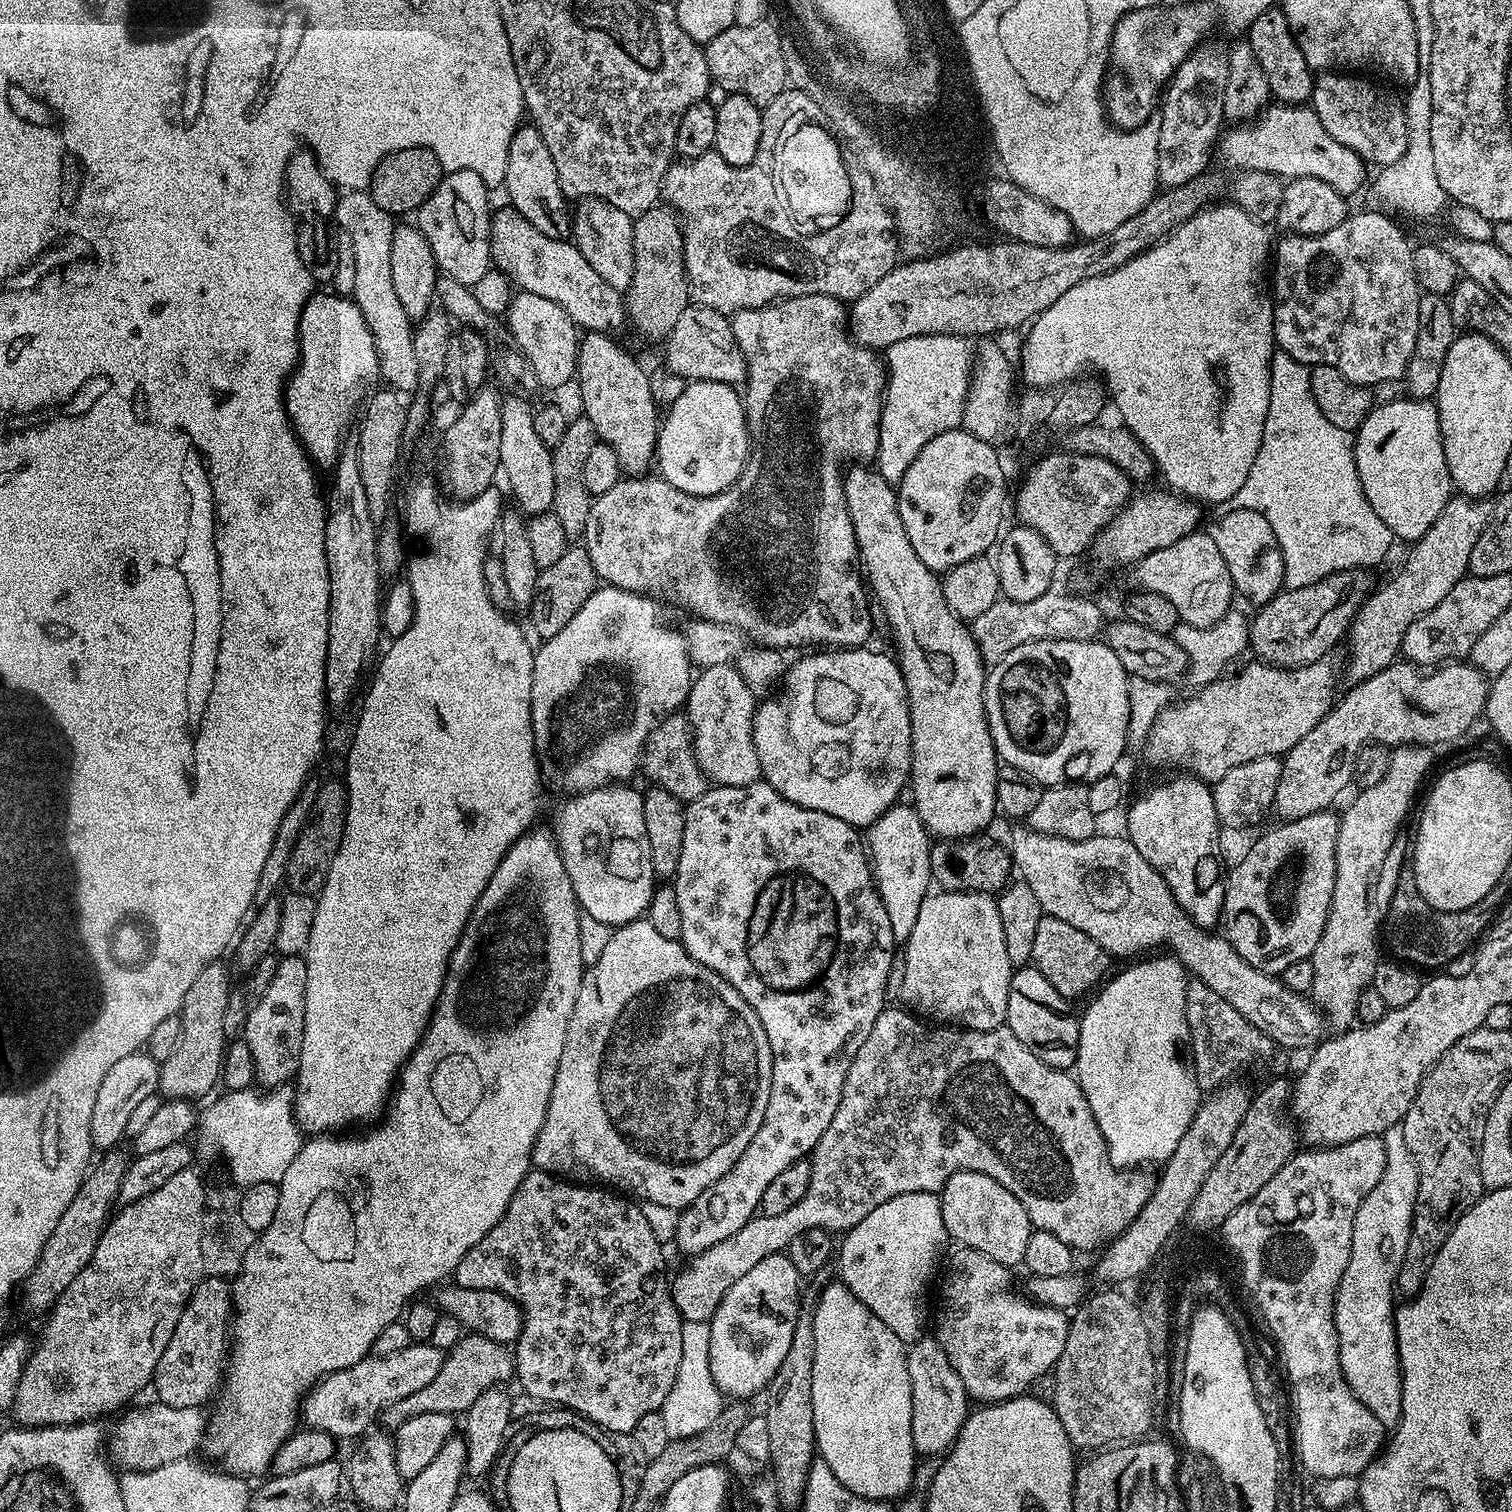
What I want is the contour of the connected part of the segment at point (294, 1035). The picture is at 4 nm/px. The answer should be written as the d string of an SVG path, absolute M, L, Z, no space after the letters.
M303 955L280 956L278 970L264 996L252 1004L243 1024L242 1038L254 1054L256 1079L264 1086L284 1086L300 1069L302 1034L306 1018L306 962Z

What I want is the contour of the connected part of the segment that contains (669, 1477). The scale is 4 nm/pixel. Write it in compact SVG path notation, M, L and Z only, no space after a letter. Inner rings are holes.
M764 1394L757 1395L755 1398L740 1398L735 1402L725 1403L717 1420L708 1429L702 1430L690 1438L670 1440L662 1454L645 1463L640 1495L634 1498L631 1507L636 1510L640 1507L648 1508L651 1506L652 1500L654 1504L663 1498L670 1490L670 1486L674 1486L674 1482L678 1482L678 1478L682 1478L682 1474L686 1474L698 1466L724 1462L728 1455L733 1454L742 1426L746 1425L750 1417L761 1415L762 1410L767 1407L768 1398Z

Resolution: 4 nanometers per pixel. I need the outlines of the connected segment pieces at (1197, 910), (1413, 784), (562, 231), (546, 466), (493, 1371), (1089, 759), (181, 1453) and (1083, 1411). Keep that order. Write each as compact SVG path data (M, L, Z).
M1191 774L1169 776L1169 780L1146 789L1144 796L1127 805L1126 835L1138 854L1170 886L1181 910L1198 928L1212 930L1220 924L1226 883L1225 869L1220 869L1222 825L1214 810L1212 788Z
M1423 744L1393 747L1386 776L1374 786L1357 791L1356 801L1339 817L1334 894L1322 938L1318 938L1310 957L1314 966L1310 999L1320 1009L1327 1027L1336 1028L1332 1030L1337 1033L1353 1027L1358 998L1370 987L1381 959L1376 939L1381 939L1384 917L1388 915L1388 896L1376 896L1376 887L1396 844L1400 823L1407 818L1424 775L1432 768L1432 752Z
M521 126L510 138L510 154L504 156L502 187L508 191L507 203L515 208L534 230L551 240L568 240L572 235L572 216L569 201L562 194L554 158L542 142L542 134L531 126Z
M505 395L500 401L502 410L502 450L500 451L500 467L502 476L508 479L508 488L517 500L519 511L535 518L547 512L554 502L554 462L552 449L538 438L538 430L534 430L533 405L528 405L520 396Z
M461 1335L460 1343L455 1344L445 1355L442 1370L434 1374L430 1386L422 1386L422 1390L410 1394L410 1398L398 1398L398 1402L386 1406L380 1411L378 1424L381 1424L381 1429L394 1430L417 1414L446 1414L455 1417L474 1406L474 1402L478 1402L478 1398L486 1390L503 1385L503 1380L511 1381L513 1376L514 1356L505 1345L485 1336Z
M1031 640L1022 646L1010 650L997 664L991 665L984 682L984 705L988 715L988 725L992 741L996 747L996 755L1001 761L1018 770L1022 774L1030 774L1042 786L1055 786L1069 782L1091 782L1111 776L1117 771L1116 763L1124 756L1124 748L1129 747L1128 742L1128 719L1130 718L1130 702L1128 701L1130 677L1118 662L1118 654L1106 642L1095 640Z
M151 1402L145 1408L136 1408L133 1412L125 1411L124 1417L120 1420L120 1425L116 1428L116 1460L114 1456L114 1464L117 1469L127 1470L129 1472L145 1472L146 1470L154 1470L158 1466L166 1466L170 1462L178 1462L179 1460L187 1460L193 1455L192 1451L199 1449L204 1443L206 1435L206 1416L203 1416L203 1411L200 1408L175 1408L174 1406L166 1406L159 1402Z
M1106 1288L1102 1291L1104 1292L1097 1296L1089 1295L1075 1309L1068 1326L1066 1346L1050 1376L1052 1409L1058 1414L1058 1419L1076 1450L1104 1450L1121 1442L1136 1442L1147 1437L1152 1428L1152 1402L1156 1392L1153 1372L1156 1358L1148 1340L1141 1307L1118 1292L1119 1289Z

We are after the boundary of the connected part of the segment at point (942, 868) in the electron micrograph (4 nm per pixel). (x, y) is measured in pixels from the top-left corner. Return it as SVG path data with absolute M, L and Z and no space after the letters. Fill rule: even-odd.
M977 834L962 840L936 842L929 850L932 880L946 892L986 892L999 894L1008 887L1014 867L1012 853L1002 843L987 840L987 835Z

